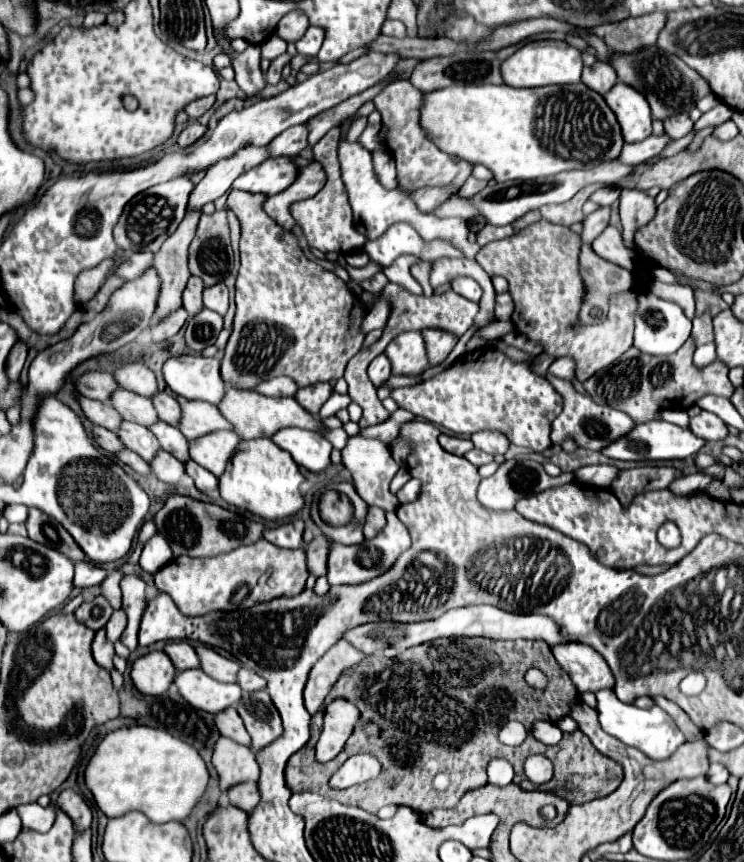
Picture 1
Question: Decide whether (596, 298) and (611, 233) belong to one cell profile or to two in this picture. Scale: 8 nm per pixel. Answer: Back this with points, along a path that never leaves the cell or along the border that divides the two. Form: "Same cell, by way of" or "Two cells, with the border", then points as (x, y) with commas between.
Two cells, with the border (592, 243), (596, 254), (610, 262), (614, 262), (614, 264), (618, 264), (618, 266), (622, 266), (622, 268), (627, 268), (634, 272)

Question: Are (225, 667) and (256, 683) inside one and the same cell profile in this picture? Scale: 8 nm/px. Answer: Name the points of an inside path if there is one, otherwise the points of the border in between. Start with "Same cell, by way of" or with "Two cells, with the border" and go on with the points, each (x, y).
Two cells, with the border (235, 683), (235, 681), (237, 680), (237, 673), (238, 670), (240, 670), (241, 665)

